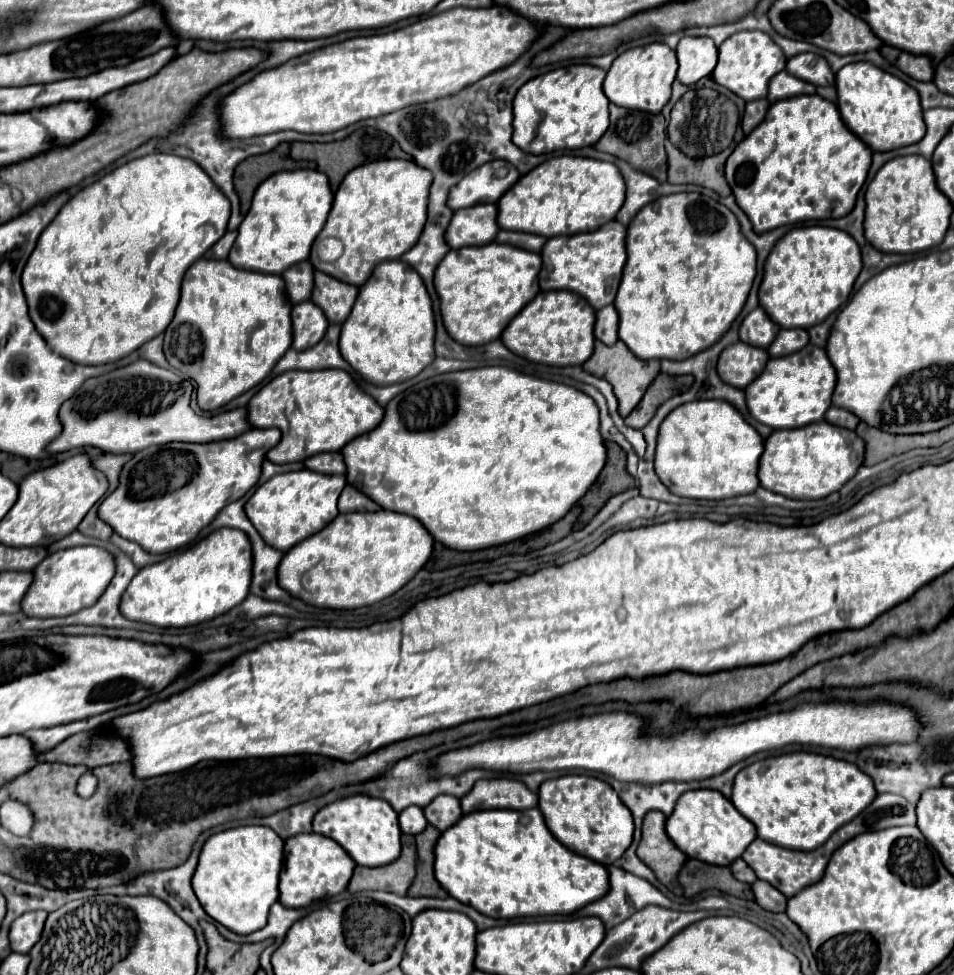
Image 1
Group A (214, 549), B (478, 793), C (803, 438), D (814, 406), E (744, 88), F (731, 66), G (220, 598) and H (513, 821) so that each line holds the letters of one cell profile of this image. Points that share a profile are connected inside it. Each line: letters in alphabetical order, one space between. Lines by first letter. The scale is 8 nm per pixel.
A G
B
C
D
E F
H

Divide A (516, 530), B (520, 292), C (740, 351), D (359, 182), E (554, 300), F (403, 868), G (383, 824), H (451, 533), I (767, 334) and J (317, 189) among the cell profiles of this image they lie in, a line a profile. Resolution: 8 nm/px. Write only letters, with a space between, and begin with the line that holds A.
A H
B
C
D
E
F
G
I
J

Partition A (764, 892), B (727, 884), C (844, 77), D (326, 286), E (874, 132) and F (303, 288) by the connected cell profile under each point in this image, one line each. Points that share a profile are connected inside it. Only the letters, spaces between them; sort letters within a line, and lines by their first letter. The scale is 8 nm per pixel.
A
B
C E
D
F

